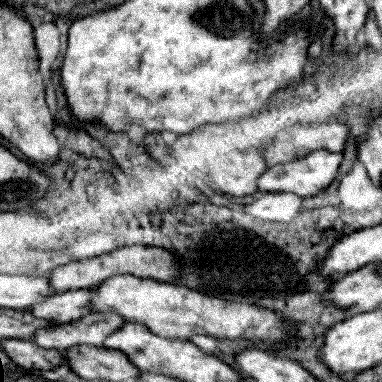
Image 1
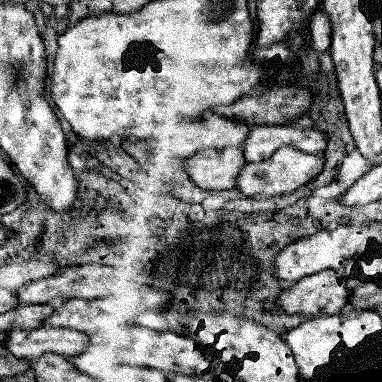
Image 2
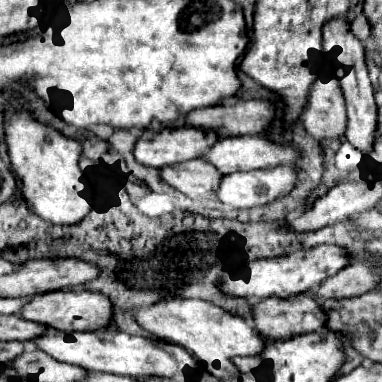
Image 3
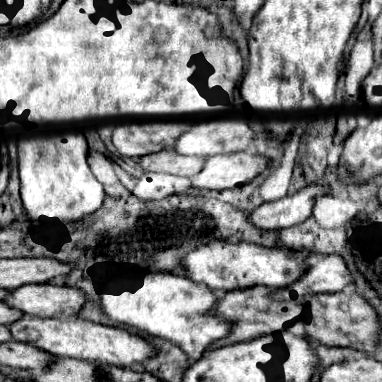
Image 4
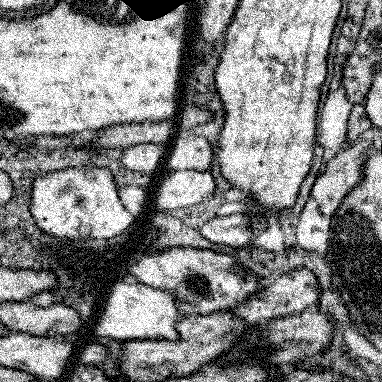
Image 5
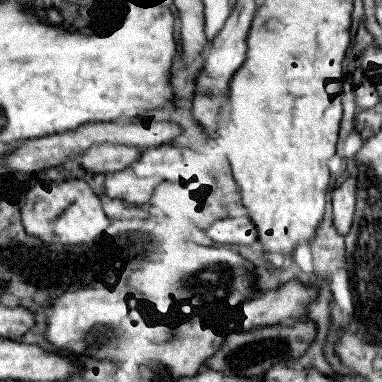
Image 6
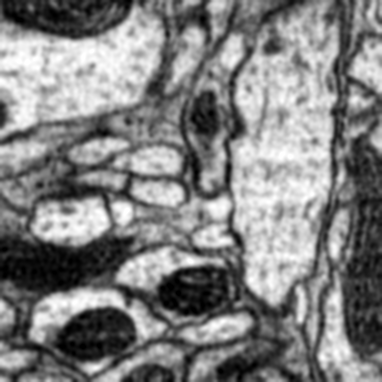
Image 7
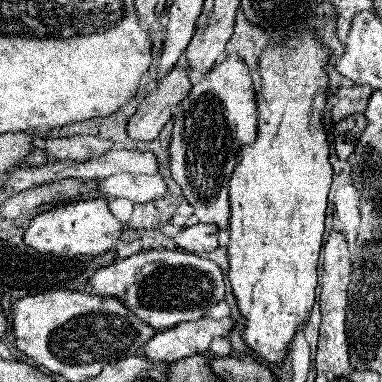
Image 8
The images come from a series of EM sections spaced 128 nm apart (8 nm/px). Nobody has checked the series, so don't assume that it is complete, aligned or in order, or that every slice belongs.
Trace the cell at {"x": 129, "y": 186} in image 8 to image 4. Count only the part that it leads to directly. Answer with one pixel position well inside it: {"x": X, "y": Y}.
{"x": 227, "y": 172}

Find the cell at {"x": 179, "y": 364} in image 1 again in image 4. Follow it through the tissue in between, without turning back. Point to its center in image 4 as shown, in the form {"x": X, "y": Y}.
{"x": 76, "y": 339}

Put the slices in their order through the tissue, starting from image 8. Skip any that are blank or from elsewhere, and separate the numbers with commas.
8, 7, 6, 5, 4, 3, 2, 1

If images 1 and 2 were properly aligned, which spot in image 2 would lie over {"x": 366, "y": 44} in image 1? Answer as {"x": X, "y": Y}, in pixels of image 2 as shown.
{"x": 368, "y": 33}

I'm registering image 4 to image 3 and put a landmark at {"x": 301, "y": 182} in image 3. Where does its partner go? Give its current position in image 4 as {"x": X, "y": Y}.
{"x": 300, "y": 163}

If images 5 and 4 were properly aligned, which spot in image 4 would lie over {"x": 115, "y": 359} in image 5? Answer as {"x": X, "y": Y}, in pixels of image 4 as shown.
{"x": 129, "y": 358}

